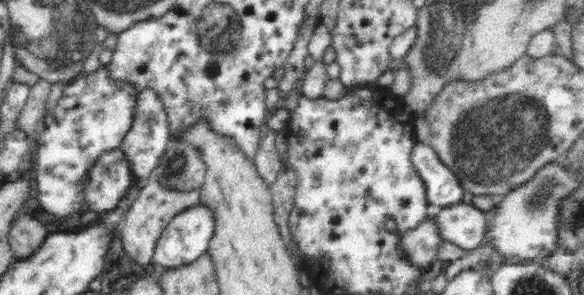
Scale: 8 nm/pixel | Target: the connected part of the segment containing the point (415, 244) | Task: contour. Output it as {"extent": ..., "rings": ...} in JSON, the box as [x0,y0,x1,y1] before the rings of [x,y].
{"extent":[401,216,446,267],"rings":[[[428,216],[417,228],[406,232],[401,242],[401,249],[408,259],[417,266],[427,267],[436,260],[435,254],[439,246],[446,241],[441,237],[439,227],[436,226],[435,216]]]}

